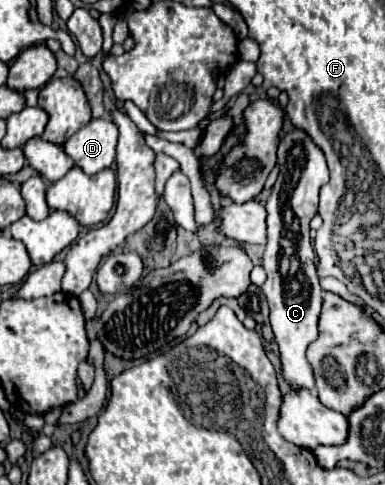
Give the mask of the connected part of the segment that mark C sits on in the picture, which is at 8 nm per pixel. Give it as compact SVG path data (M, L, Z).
M292 128L280 138L278 146L280 174L272 186L266 206L268 240L262 266L268 274L262 292L270 306L270 324L279 348L281 374L290 388L314 390L313 370L306 358L306 349L318 336L318 316L322 310L322 288L318 284L314 250L310 244L310 220L318 214L318 192L328 182L330 172L324 152L304 134Z

